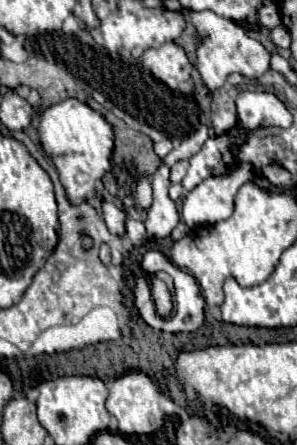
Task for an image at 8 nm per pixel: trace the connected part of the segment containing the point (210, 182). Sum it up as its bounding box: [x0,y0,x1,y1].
[182,163,254,227]

